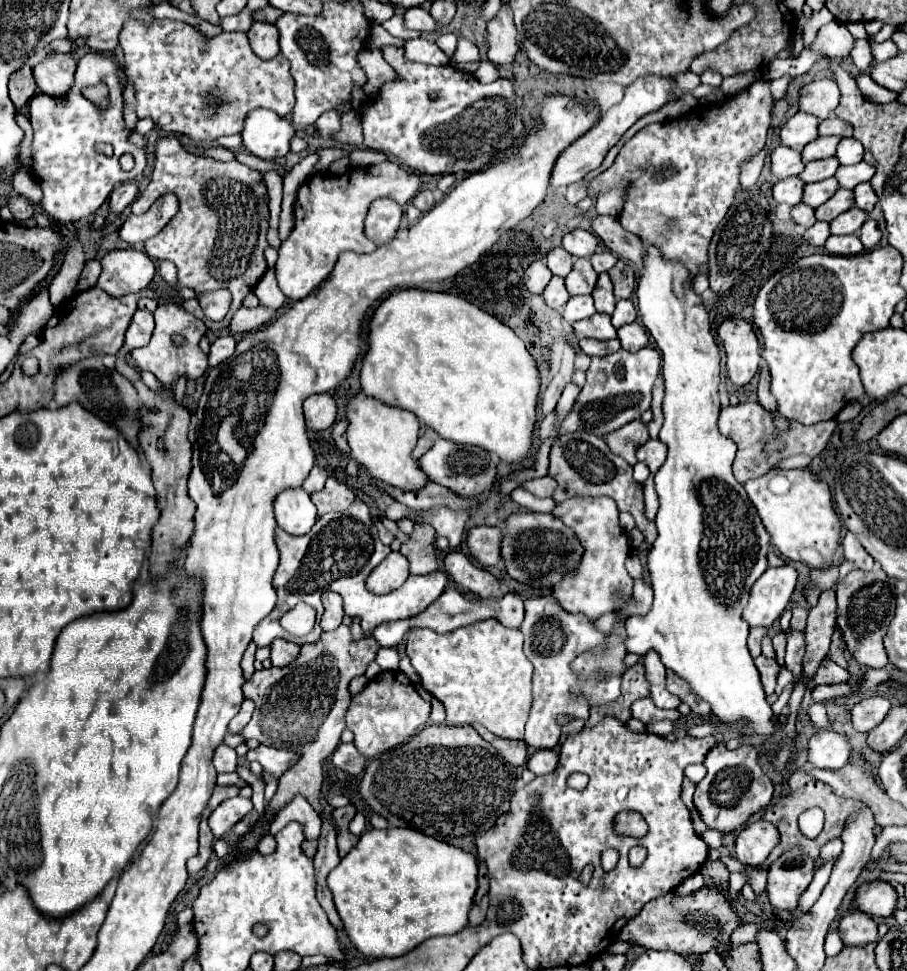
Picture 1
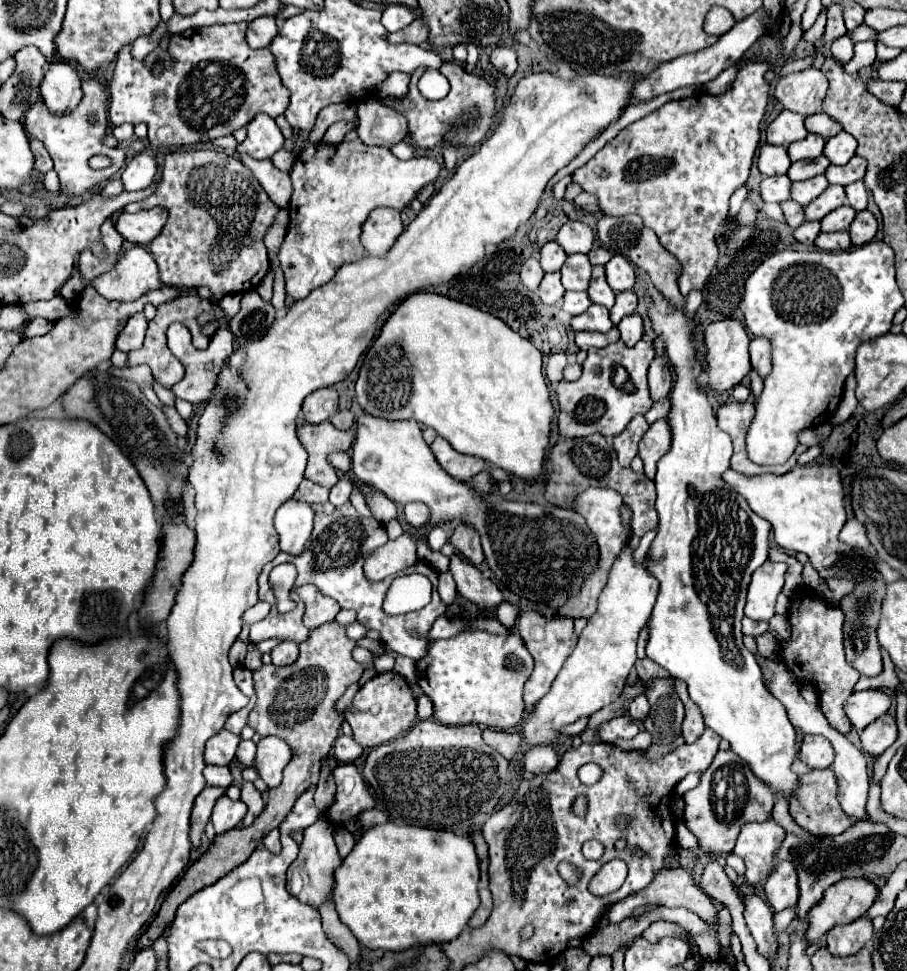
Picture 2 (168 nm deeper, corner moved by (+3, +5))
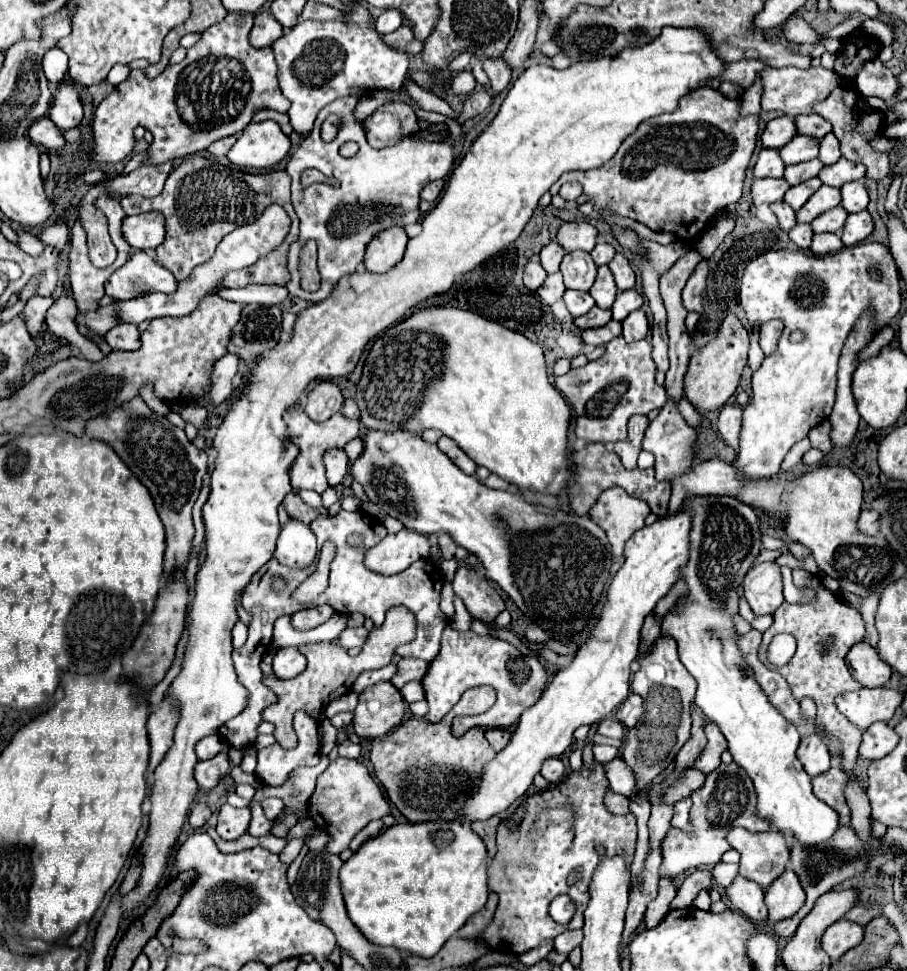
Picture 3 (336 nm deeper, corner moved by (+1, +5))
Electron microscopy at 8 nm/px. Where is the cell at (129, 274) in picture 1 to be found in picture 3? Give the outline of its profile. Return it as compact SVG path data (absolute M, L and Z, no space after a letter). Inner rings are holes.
M137 251L105 283L105 293L113 299L133 299L145 293L173 293L177 281L171 271L159 265L145 251Z

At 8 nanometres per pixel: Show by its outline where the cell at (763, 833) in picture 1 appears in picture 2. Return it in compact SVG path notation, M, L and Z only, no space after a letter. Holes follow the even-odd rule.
M773 819L743 825L733 853L745 861L747 883L759 883L773 871L773 857L783 843L783 837L783 827L779 827Z

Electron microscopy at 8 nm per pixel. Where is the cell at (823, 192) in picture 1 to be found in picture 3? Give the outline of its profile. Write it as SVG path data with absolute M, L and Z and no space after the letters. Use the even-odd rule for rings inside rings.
M813 177L813 179L809 179L809 181L803 181L801 185L793 185L793 187L785 193L785 203L789 203L789 205L797 211L797 209L801 209L801 207L807 203L807 199L809 199L821 185L823 185L823 183L821 183L819 177Z

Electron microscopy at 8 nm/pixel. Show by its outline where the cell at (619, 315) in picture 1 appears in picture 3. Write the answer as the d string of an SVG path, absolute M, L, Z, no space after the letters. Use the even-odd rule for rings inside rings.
M629 289L625 293L617 293L617 299L615 299L613 307L611 307L613 319L623 321L631 311L641 309L641 305L643 305L643 297L635 289Z

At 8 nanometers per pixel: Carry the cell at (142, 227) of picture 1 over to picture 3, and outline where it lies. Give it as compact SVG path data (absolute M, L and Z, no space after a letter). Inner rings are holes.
M159 211L125 217L121 229L123 229L125 241L131 247L141 251L153 251L165 239L165 217Z

